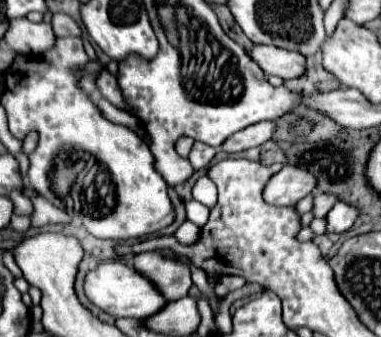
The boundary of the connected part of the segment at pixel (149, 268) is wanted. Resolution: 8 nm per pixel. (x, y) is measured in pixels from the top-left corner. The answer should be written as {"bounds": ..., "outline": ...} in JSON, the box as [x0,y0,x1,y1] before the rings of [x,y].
{"bounds":[133,252,191,300],"outline":[[[141,252],[133,258],[133,268],[155,280],[155,286],[167,296],[167,300],[179,300],[187,296],[191,288],[191,270],[181,260],[171,260],[159,252]]]}

